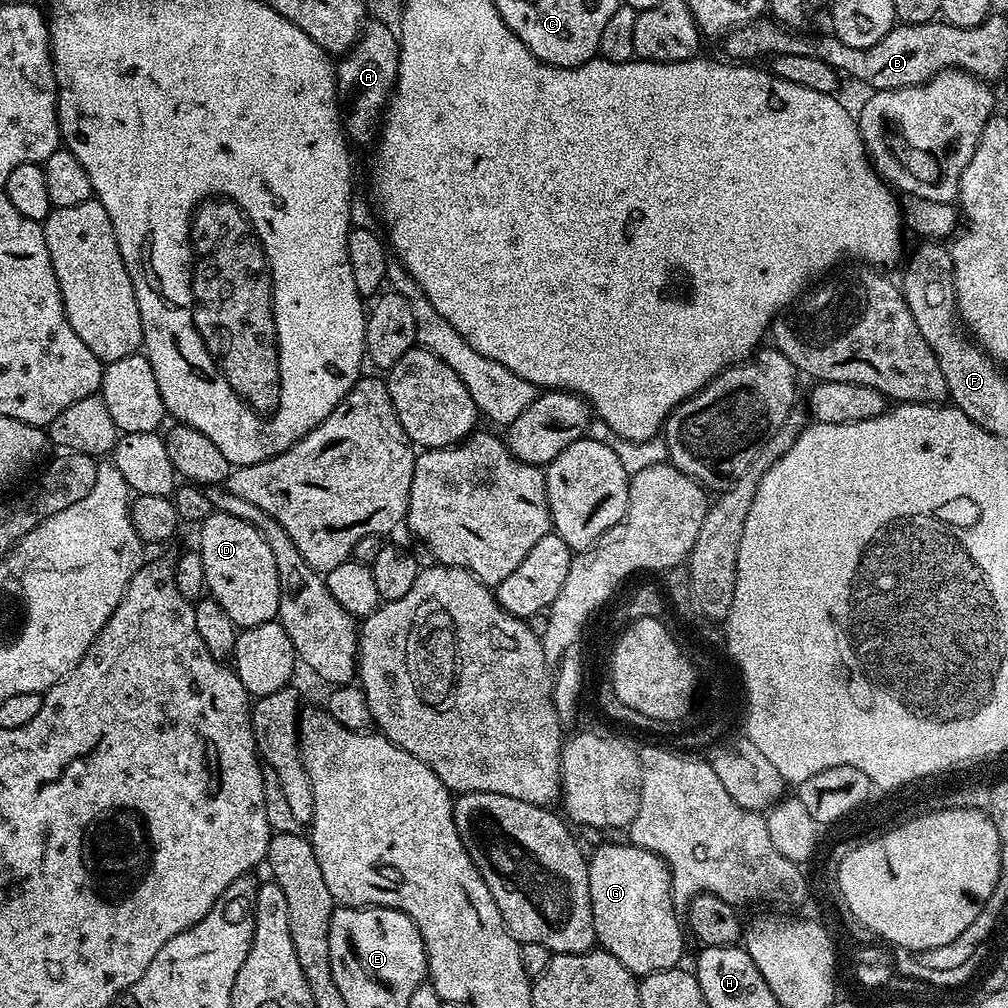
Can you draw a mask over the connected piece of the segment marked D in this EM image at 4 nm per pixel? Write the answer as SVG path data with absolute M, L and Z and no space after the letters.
M213 511L199 525L198 551L206 569L204 583L207 595L230 614L237 629L262 626L262 622L277 619L279 614L279 578L274 557L266 539L250 522L230 514Z

